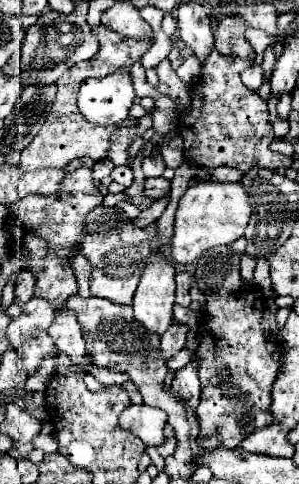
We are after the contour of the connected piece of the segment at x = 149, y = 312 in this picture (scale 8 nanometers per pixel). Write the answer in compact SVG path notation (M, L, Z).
M152 252L132 300L134 318L156 336L162 336L172 326L174 272L162 252Z

